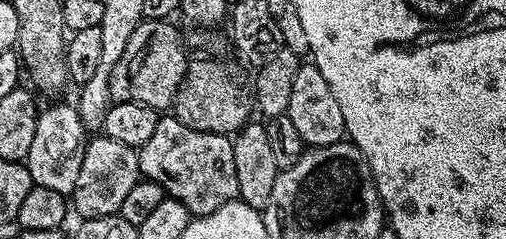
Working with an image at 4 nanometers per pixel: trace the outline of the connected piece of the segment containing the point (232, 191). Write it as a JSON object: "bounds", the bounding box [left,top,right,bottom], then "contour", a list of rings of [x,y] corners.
{"bounds":[138,116,238,218],"contour":[[[161,116],[154,135],[138,150],[140,172],[147,180],[158,183],[165,194],[182,203],[193,218],[209,217],[214,211],[223,209],[226,203],[237,200],[238,170],[234,168],[232,137],[210,131],[194,131],[178,118]]]}

